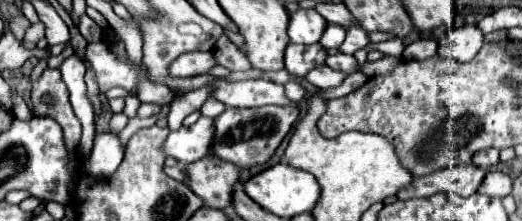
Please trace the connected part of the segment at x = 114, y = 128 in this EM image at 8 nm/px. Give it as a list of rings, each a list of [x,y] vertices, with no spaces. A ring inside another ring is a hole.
[[[114,113],[110,119],[110,133],[118,135],[126,127],[126,123],[128,123],[128,117],[124,113]]]

